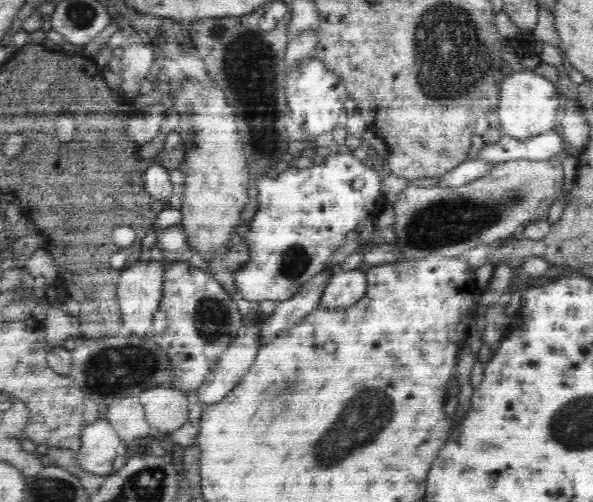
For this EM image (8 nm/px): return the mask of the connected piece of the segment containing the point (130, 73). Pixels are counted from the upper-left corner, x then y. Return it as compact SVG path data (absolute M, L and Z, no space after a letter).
M129 44L123 47L120 57L122 62L122 93L134 97L140 89L140 84L150 71L159 50L151 45Z

